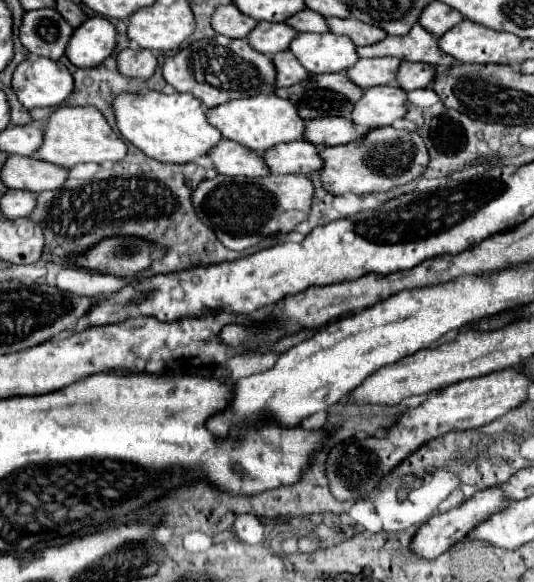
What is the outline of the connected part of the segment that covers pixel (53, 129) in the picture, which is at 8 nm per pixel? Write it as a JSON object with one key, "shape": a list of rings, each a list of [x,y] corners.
{"shape":[[[60,106],[50,114],[38,156],[46,162],[72,168],[80,162],[96,162],[96,164],[120,162],[126,156],[126,152],[128,152],[126,142],[110,128],[108,120],[104,118],[104,114],[100,114],[100,110],[96,110],[94,106],[84,106],[84,108]]]}

